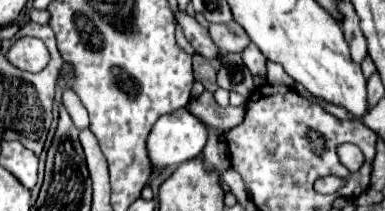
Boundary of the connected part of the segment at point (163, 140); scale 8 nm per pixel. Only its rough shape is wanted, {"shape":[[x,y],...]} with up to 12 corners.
{"shape":[[180,108],[146,140],[152,168],[202,154],[206,126]]}

